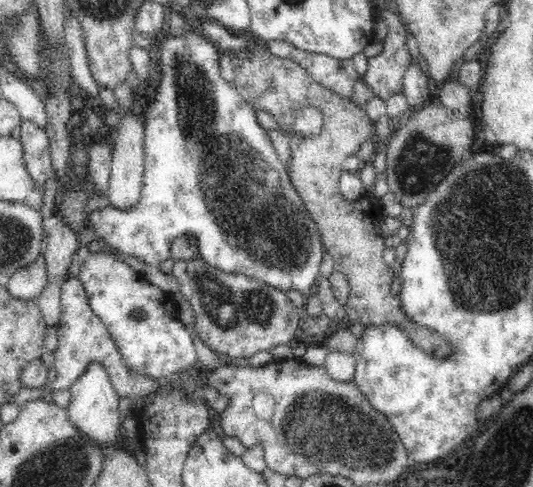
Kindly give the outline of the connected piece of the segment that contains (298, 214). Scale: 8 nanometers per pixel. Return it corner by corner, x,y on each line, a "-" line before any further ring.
188,27
188,35
186,37
168,37
166,41
160,43
158,53
160,53
160,67
162,67
162,77
160,77
160,85
156,91
156,101
148,107
146,111
146,127
143,129
143,145
144,145
144,179
142,187
139,189
138,200
131,206
124,208
114,207
110,204
102,210
94,210
90,213
91,225
95,233
104,239
113,249
122,251
126,255
132,255
148,265
158,266
162,261
170,259
170,243
177,237
184,236
184,233
200,237
200,256
207,265
214,266
215,269
223,271
224,274
245,275
247,278
254,278
257,281
264,282
268,286
275,287
282,291
290,291
295,289
302,295
309,296
316,291
318,275
320,274
320,263
322,263
322,255
325,249
321,242
321,233
316,222
309,216
309,211
305,203
298,195
296,188
292,185
291,178
282,162
278,160
276,150
272,147
266,129
258,125
256,117
254,117
254,108
241,97
236,87
224,78
220,77
218,71
218,53
214,49
214,45
210,41
206,41
200,33
196,33
192,27

